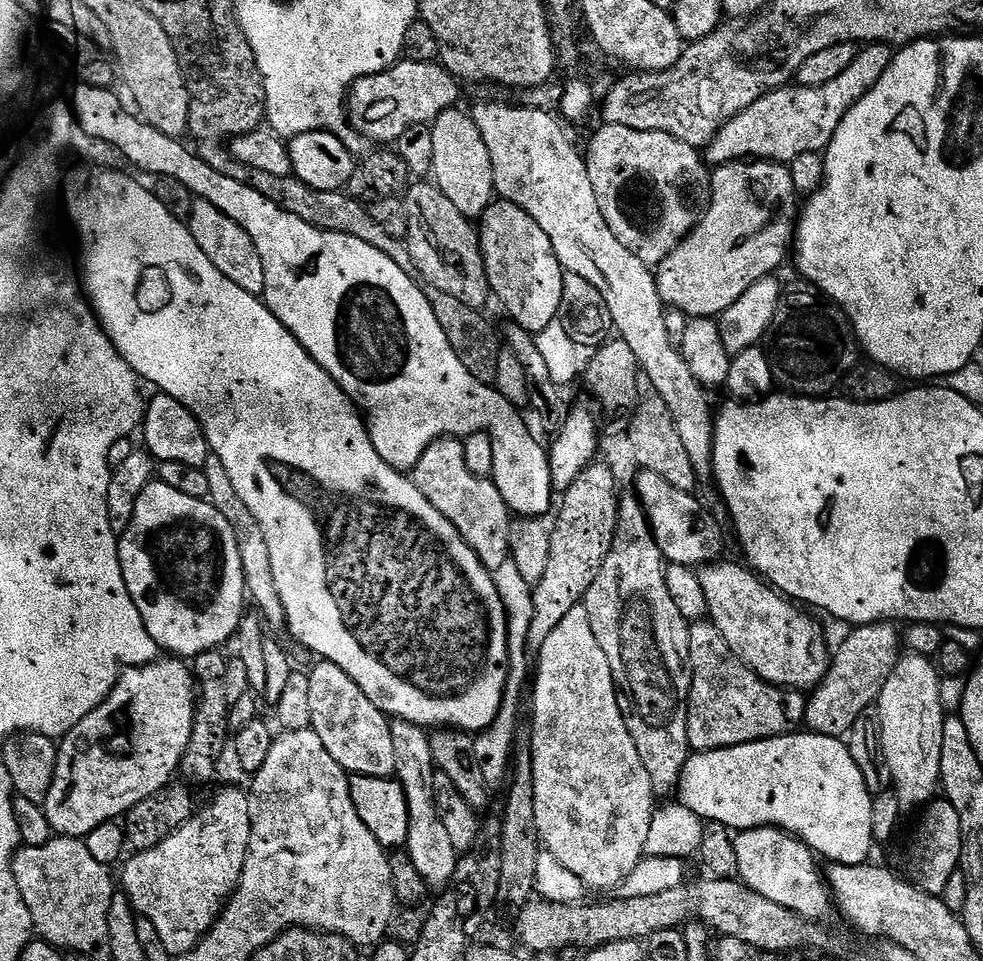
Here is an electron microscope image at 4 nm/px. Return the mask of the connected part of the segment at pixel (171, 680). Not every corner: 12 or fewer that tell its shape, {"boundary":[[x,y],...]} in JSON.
{"boundary":[[127,669],[59,741],[42,805],[87,838],[184,763],[198,680]]}

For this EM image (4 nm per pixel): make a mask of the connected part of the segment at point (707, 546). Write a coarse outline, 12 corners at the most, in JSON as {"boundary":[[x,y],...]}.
{"boundary":[[637,471],[637,494],[669,565],[723,557],[719,522],[666,478]]}

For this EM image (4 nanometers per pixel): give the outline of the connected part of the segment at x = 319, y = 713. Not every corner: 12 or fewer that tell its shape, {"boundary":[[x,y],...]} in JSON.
{"boundary":[[316,662],[312,731],[353,777],[395,777],[385,716],[338,666]]}

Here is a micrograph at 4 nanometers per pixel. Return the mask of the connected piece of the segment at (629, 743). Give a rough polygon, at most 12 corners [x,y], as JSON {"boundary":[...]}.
{"boundary":[[590,614],[534,664],[534,816],[585,889],[658,807]]}

